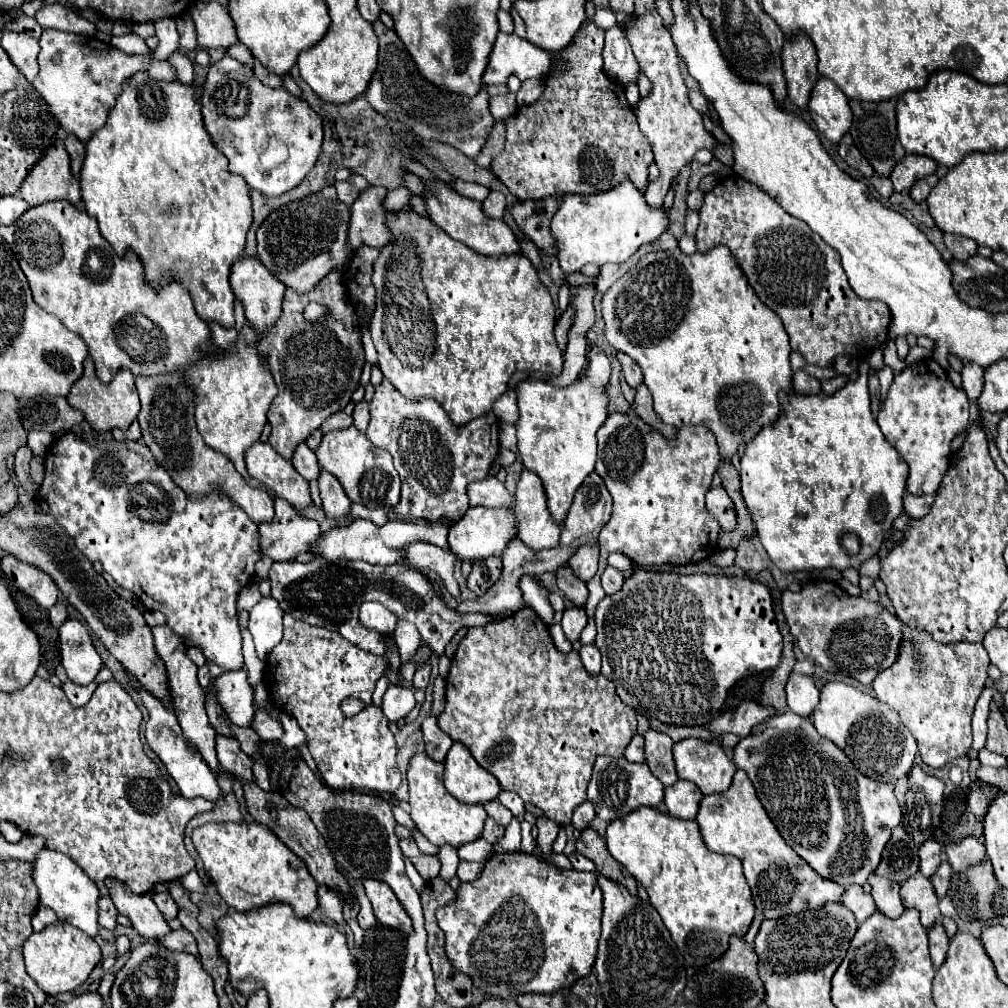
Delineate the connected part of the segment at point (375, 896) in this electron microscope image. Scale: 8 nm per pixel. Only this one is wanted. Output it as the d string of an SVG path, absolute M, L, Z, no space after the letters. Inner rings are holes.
M363 880L367 898L373 906L373 912L377 916L377 920L385 926L391 926L399 932L411 934L413 926L411 926L411 918L409 914L403 910L401 902L395 898L393 890L381 882L381 880Z

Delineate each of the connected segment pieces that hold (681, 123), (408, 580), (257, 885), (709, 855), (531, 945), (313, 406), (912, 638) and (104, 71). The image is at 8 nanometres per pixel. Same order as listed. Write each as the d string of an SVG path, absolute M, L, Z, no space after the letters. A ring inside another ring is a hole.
M655 10L647 12L645 16L639 16L639 26L627 26L625 34L641 70L651 80L651 94L639 101L634 112L641 132L653 146L655 162L661 172L659 178L647 186L647 202L651 202L651 206L659 206L663 204L663 198L679 170L693 160L697 150L713 150L717 140L705 130L703 116L689 104L689 88L685 86L679 70L679 56L675 54L675 44L671 42L661 16Z
M317 558L307 564L275 562L269 570L269 582L271 582L271 596L293 618L303 620L311 626L337 630L345 640L349 640L351 644L371 654L383 654L385 650L381 650L381 646L365 646L363 632L355 632L355 628L361 626L357 624L357 614L359 614L359 606L365 600L377 600L383 606L393 608L399 620L411 620L417 626L421 640L427 646L431 646L431 650L437 652L437 656L445 652L445 644L461 626L479 626L495 620L493 616L485 616L485 614L471 614L471 612L459 614L451 610L449 606L445 606L443 598L433 590L427 576L405 564L381 566L381 564L361 562L361 560L327 562L323 558Z
M259 822L203 824L193 832L193 844L221 898L239 912L269 902L287 902L299 918L307 918L319 906L317 884L305 862Z
M643 806L637 808L635 814L615 818L607 826L605 840L611 856L621 862L635 876L635 880L645 886L651 904L661 914L663 924L671 932L673 942L679 946L689 966L705 966L707 962L721 958L729 946L729 936L745 936L745 932L749 930L749 924L755 916L755 906L749 884L743 876L741 862L735 856L721 856L717 852L711 852L705 846L695 820L675 820L655 808Z
M525 852L493 854L481 876L473 882L461 882L457 900L437 910L437 920L447 936L447 956L455 968L471 976L475 988L495 998L513 998L525 992L553 994L571 986L577 978L587 976L593 968L599 922L601 922L601 890L591 872L561 870L547 860L539 860Z
M333 270L307 294L297 294L287 288L283 296L283 312L267 336L259 340L259 352L269 362L279 388L279 394L267 412L267 422L271 424L269 444L283 458L291 460L299 442L307 440L307 436L331 414L343 410L343 406L351 402L365 364L361 324L343 286L343 274ZM309 302L325 306L327 314L315 322L307 322L303 310Z
M903 628L903 650L891 670L877 674L871 688L877 700L899 712L901 722L915 734L917 748L927 766L941 768L971 748L973 706L985 686L989 656L981 642L941 644L929 634Z
M43 30L41 38L39 38L39 46L41 46L41 52L37 56L39 74L33 82L33 86L41 94L41 98L49 104L51 112L59 118L63 130L69 132L69 134L75 134L81 142L87 142L91 138L91 134L95 130L99 130L97 126L101 126L105 122L105 118L111 110L111 108L105 108L109 104L107 102L109 96L113 96L113 106L115 106L115 98L121 94L123 82L127 78L131 78L135 72L147 70L149 64L151 64L149 56L129 56L129 54L125 54L125 52L113 48L113 46L105 46L105 48L97 50L97 48L91 48L83 40L83 36L71 34L71 32L61 32L61 30Z

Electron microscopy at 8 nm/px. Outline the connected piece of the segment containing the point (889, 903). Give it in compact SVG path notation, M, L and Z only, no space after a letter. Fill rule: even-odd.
M875 872L869 874L869 880L871 884L871 896L877 904L877 908L887 914L889 918L897 918L899 912L903 912L903 904L901 904L901 898L899 898L899 884L889 880L889 878L883 878L883 876L877 876Z

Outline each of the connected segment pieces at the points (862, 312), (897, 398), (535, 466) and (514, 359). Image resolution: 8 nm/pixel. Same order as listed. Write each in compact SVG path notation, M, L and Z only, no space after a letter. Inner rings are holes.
M737 176L721 178L717 186L705 194L699 216L701 222L695 234L697 250L707 252L715 246L729 246L759 300L781 316L791 340L791 350L801 352L809 364L827 368L833 366L837 356L865 357L885 342L891 322L891 312L885 302L865 302L859 298L851 290L847 274L843 274L839 254L835 254L835 250L827 246L823 238L819 238L819 234L815 234L803 220L787 214L771 196L763 194L763 190Z
M933 358L907 366L897 374L883 400L883 408L877 416L879 428L885 438L899 450L909 464L907 492L915 488L915 494L923 494L923 478L927 478L927 462L949 462L951 442L957 434L963 434L969 424L969 398L963 388L955 388L947 372L933 362ZM917 468L917 472L911 472ZM911 474L913 480L911 480Z
M589 344L587 366L571 386L559 388L543 380L523 380L517 384L517 440L521 464L539 474L547 494L549 510L555 522L563 524L563 518L573 502L579 484L593 472L597 460L595 432L607 418L609 394L607 384L611 376L609 358L595 344Z
M399 210L399 212L391 212L387 214L387 228L391 232L391 240L387 242L387 246L383 246L379 250L379 256L373 264L373 286L377 290L377 302L375 302L375 314L371 318L371 336L373 336L373 344L377 348L379 354L379 368L383 372L385 378L391 380L391 384L395 388L399 388L401 394L407 396L431 396L435 398L443 410L447 412L447 416L451 418L451 422L455 426L463 426L469 420L475 420L479 416L483 416L485 412L489 412L493 408L493 402L503 396L503 392L507 390L507 382L509 376L515 370L543 370L547 374L559 376L563 370L563 358L561 352L555 344L553 338L553 328L555 328L555 306L553 300L549 296L549 290L545 288L545 284L539 280L537 270L533 268L531 260L523 254L503 254L503 256L483 256L475 250L471 250L469 246L453 240L451 236L447 236L439 226L435 226L429 218L417 214L415 210Z

